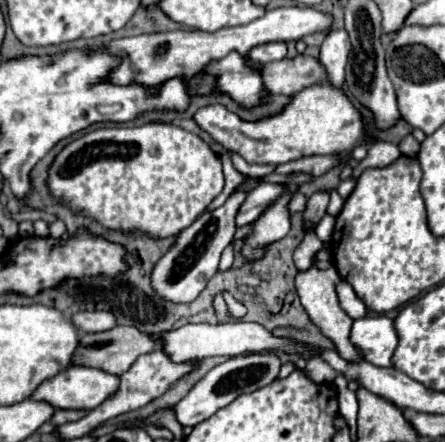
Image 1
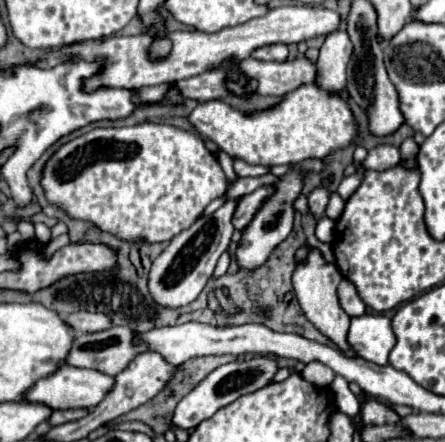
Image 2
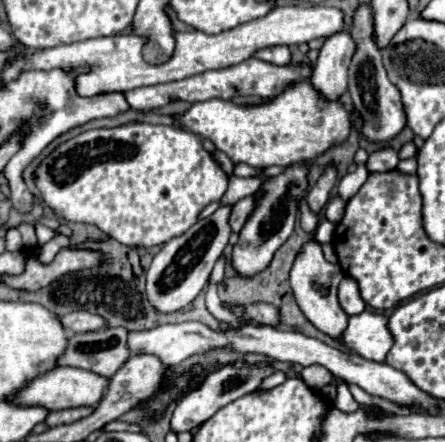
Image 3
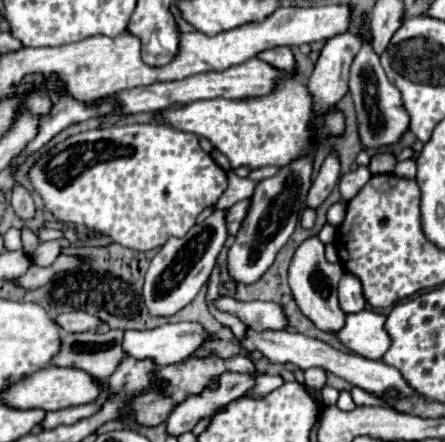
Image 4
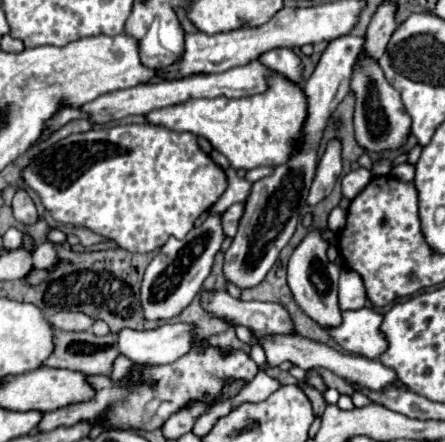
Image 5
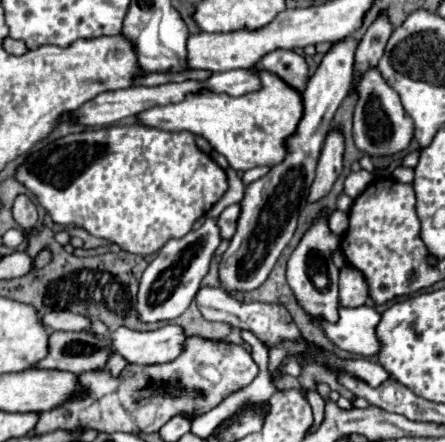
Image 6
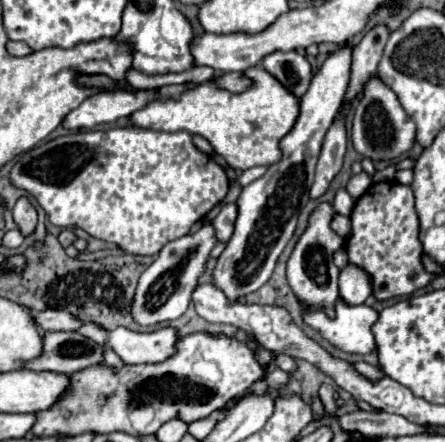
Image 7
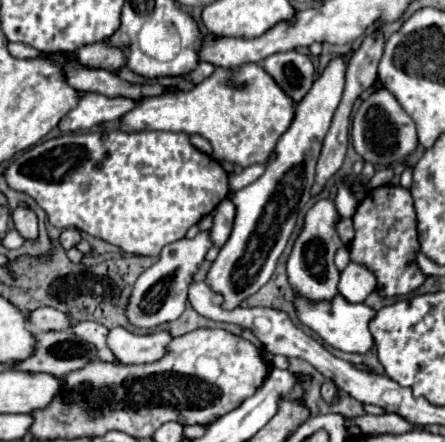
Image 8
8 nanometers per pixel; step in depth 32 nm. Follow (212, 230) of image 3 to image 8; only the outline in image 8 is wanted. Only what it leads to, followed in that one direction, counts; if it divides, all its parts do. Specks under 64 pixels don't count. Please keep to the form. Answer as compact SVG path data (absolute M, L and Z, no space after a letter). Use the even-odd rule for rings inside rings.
M202 230L194 238L180 238L164 246L158 260L148 270L144 270L134 284L134 290L126 308L130 324L138 328L154 328L180 318L180 314L188 306L188 288L210 248L212 248L210 230Z

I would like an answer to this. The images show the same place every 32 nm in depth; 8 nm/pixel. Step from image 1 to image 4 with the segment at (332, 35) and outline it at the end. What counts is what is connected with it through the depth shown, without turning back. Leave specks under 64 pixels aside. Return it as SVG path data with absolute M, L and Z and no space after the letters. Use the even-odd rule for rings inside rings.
M344 32L326 40L316 68L308 80L308 90L314 98L316 122L322 122L322 114L338 104L338 100L348 92L348 70L360 50L362 38Z

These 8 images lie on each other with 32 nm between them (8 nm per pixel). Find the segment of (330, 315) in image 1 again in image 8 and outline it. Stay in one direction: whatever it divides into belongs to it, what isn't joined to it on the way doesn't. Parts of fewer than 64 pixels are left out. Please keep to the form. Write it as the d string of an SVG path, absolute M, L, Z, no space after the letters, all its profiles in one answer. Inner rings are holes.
M320 200L316 202L304 222L304 230L294 242L292 254L288 258L288 280L290 286L298 296L304 296L306 300L332 300L332 296L338 294L338 268L334 264L334 254L342 244L340 236L334 230L334 224L338 220L338 212L334 208L332 200Z

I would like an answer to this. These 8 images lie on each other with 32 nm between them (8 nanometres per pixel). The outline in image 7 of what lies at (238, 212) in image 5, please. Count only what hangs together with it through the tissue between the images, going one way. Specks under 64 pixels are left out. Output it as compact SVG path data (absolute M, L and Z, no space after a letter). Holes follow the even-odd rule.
M226 204L222 206L220 214L214 218L214 228L216 228L216 238L218 242L228 242L234 232L234 222L236 222L236 204Z

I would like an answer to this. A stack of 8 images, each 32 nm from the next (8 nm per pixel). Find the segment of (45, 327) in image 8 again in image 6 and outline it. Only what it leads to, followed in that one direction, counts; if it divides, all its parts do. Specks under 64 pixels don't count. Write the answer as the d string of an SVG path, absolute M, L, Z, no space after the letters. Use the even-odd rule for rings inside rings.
M50 312L42 316L46 328L50 330L88 330L90 320L86 316L74 314L74 312Z

